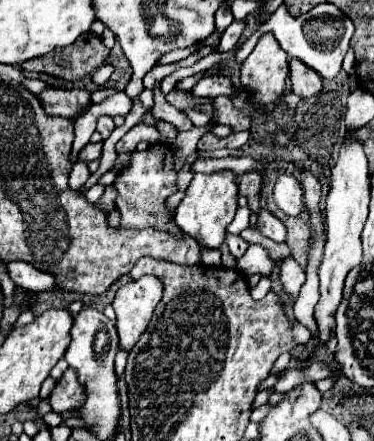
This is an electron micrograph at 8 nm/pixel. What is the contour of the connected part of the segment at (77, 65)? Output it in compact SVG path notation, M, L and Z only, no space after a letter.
M88 32L64 50L52 50L52 54L24 62L24 70L44 72L68 82L76 82L98 70L108 60L108 56L110 50L102 44L102 40Z

